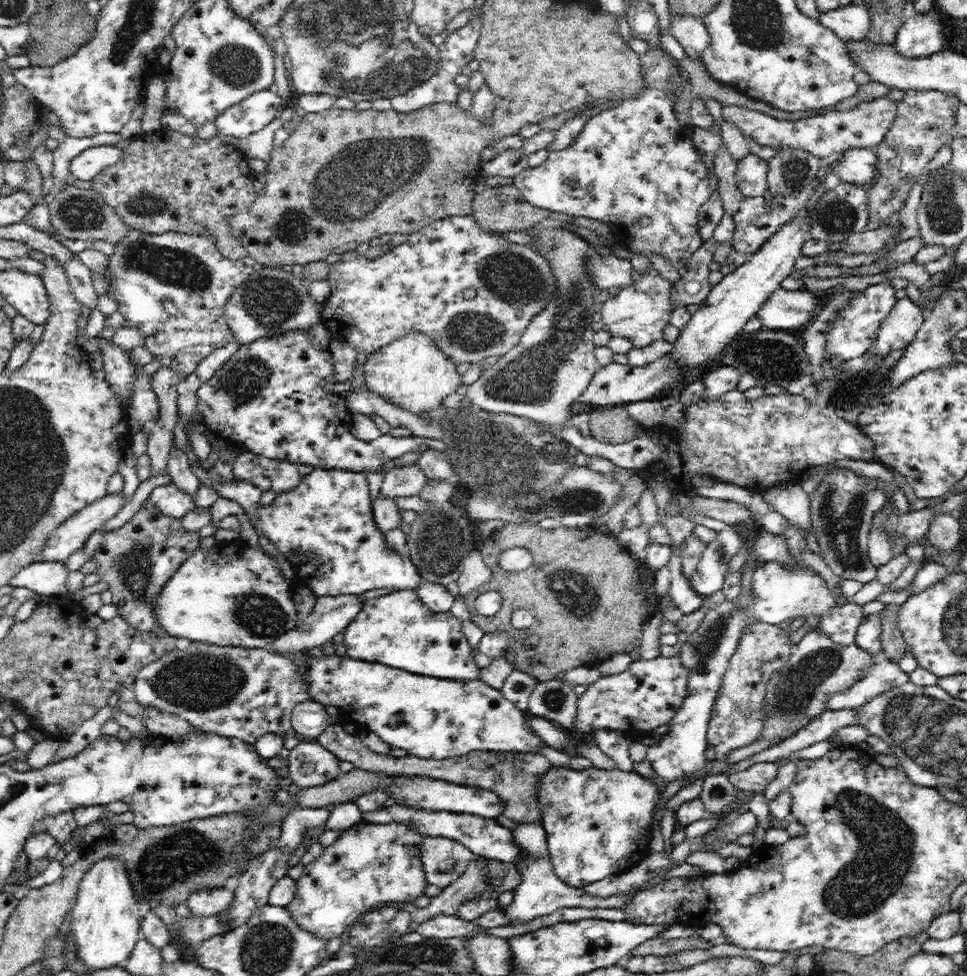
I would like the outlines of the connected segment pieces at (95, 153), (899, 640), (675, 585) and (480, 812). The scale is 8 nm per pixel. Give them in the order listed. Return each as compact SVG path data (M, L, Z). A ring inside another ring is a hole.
M96 146L82 152L70 162L70 177L78 180L92 180L104 166L114 164L120 158L121 150L115 146Z
M896 604L886 605L886 610L882 612L882 618L880 618L883 629L881 651L884 652L888 661L900 661L908 652L904 638L900 635L897 624L895 624L898 609L899 606Z
M674 540L668 542L671 550L670 563L667 565L668 570L672 573L672 582L668 590L668 595L674 600L674 606L684 615L692 614L696 610L701 610L705 597L698 594L692 585L688 583L686 577L682 575L682 548Z
M404 778L397 783L397 788L392 791L391 796L402 800L403 804L414 805L416 808L426 808L428 810L447 810L448 812L463 812L475 814L488 820L502 818L508 801L504 801L498 793L480 787L466 787L456 785L447 781L437 779ZM404 782L407 782L404 785Z

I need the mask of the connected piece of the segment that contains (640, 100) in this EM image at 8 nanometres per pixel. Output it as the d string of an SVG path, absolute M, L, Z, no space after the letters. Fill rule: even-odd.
M645 84L642 88L638 89L633 95L628 95L621 100L621 103L613 108L603 110L595 116L591 116L586 123L586 126L580 131L580 134L574 139L571 147L563 150L554 150L549 153L548 159L540 166L526 167L522 172L519 172L513 177L513 184L516 188L532 203L534 206L545 209L551 214L560 212L566 214L570 218L594 218L594 220L602 220L602 222L620 224L626 227L629 232L629 248L632 251L644 251L646 256L650 256L650 252L658 252L667 256L670 262L675 267L686 265L687 260L690 258L695 248L702 244L702 236L698 227L696 226L698 208L706 204L712 194L714 194L714 186L712 186L712 170L715 168L715 162L708 162L704 154L700 154L694 146L694 141L682 128L683 122L676 118L674 113L674 99L671 94L661 89L646 88Z

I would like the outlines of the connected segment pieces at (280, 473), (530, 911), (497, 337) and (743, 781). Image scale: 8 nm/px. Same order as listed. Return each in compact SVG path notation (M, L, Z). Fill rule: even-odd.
M245 450L235 458L233 474L260 486L263 491L273 489L276 493L290 490L303 476L298 473L298 463L271 459Z
M517 826L514 830L516 839L520 841L520 845L524 847L524 851L528 853L528 858L524 858L522 866L518 868L521 874L521 884L513 890L513 900L510 905L501 909L503 914L503 925L510 926L515 922L527 923L530 920L538 918L538 916L548 916L552 912L556 912L558 908L616 908L616 910L624 910L634 902L635 893L615 894L614 896L596 896L590 894L586 888L576 889L575 886L566 884L561 878L556 876L553 871L553 864L549 857L547 849L546 833L542 826Z
M474 213L466 216L445 216L429 223L424 223L417 231L409 234L406 242L396 245L384 255L372 260L366 259L364 255L358 255L356 251L346 252L341 261L332 264L332 274L330 274L327 280L329 282L330 294L326 304L322 304L324 306L323 322L328 326L334 338L346 340L358 352L363 350L367 355L372 351L382 348L385 344L390 344L390 341L408 331L420 329L420 331L433 334L442 351L454 359L454 362L477 364L480 360L489 356L496 356L500 360L501 356L521 339L523 332L530 326L530 322L533 322L538 314L542 314L544 310L548 309L550 304L555 304L559 300L558 277L556 277L554 267L548 261L548 257L542 254L542 250L534 245L517 244L510 240L510 236L504 236L504 233L486 229L478 221ZM466 288L473 288L476 291L474 299L466 300L464 298L464 290Z
M760 762L753 764L749 768L746 768L746 770L734 772L734 774L729 774L728 778L730 780L730 783L736 789L738 789L740 793L747 794L748 792L750 792L753 795L764 790L764 788L766 788L766 784L770 784L770 782L774 780L777 772L778 767L776 767L776 764L772 762Z

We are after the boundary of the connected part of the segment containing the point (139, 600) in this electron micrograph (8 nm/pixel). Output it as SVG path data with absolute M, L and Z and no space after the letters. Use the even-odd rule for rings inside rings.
M150 496L127 524L120 526L118 530L102 534L100 544L92 554L93 574L112 592L111 604L116 605L118 614L130 625L144 630L142 624L150 622L150 632L164 636L165 633L158 623L154 624L154 617L151 615L155 594L190 556L193 548L201 544L202 539L199 530L185 528L180 518L164 514Z

